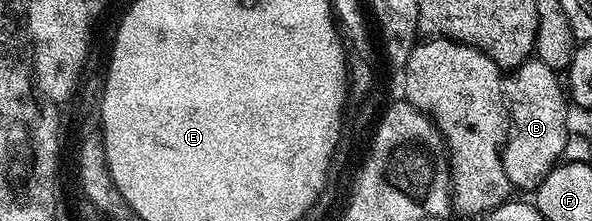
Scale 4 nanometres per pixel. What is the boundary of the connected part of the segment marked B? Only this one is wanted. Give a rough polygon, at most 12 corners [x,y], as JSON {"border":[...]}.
{"border":[[530,58],[503,77],[504,169],[535,193],[568,144],[557,69]]}

